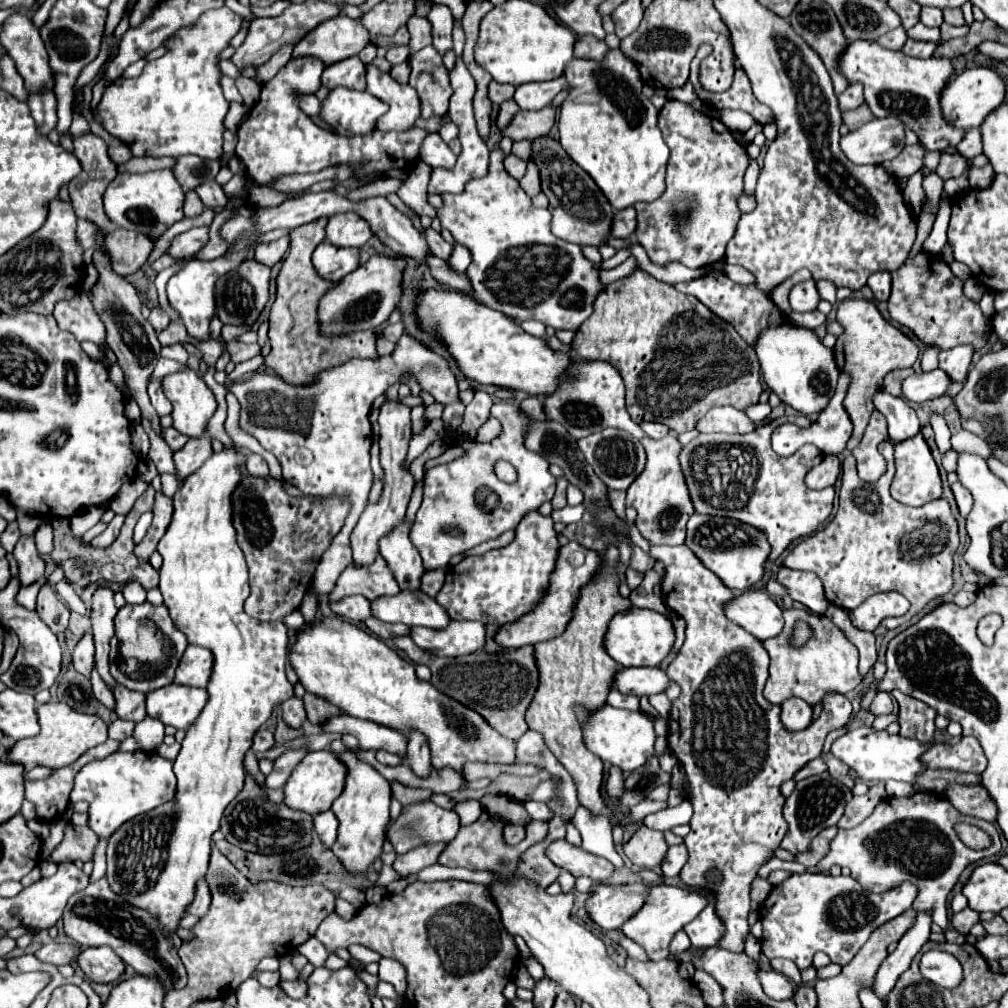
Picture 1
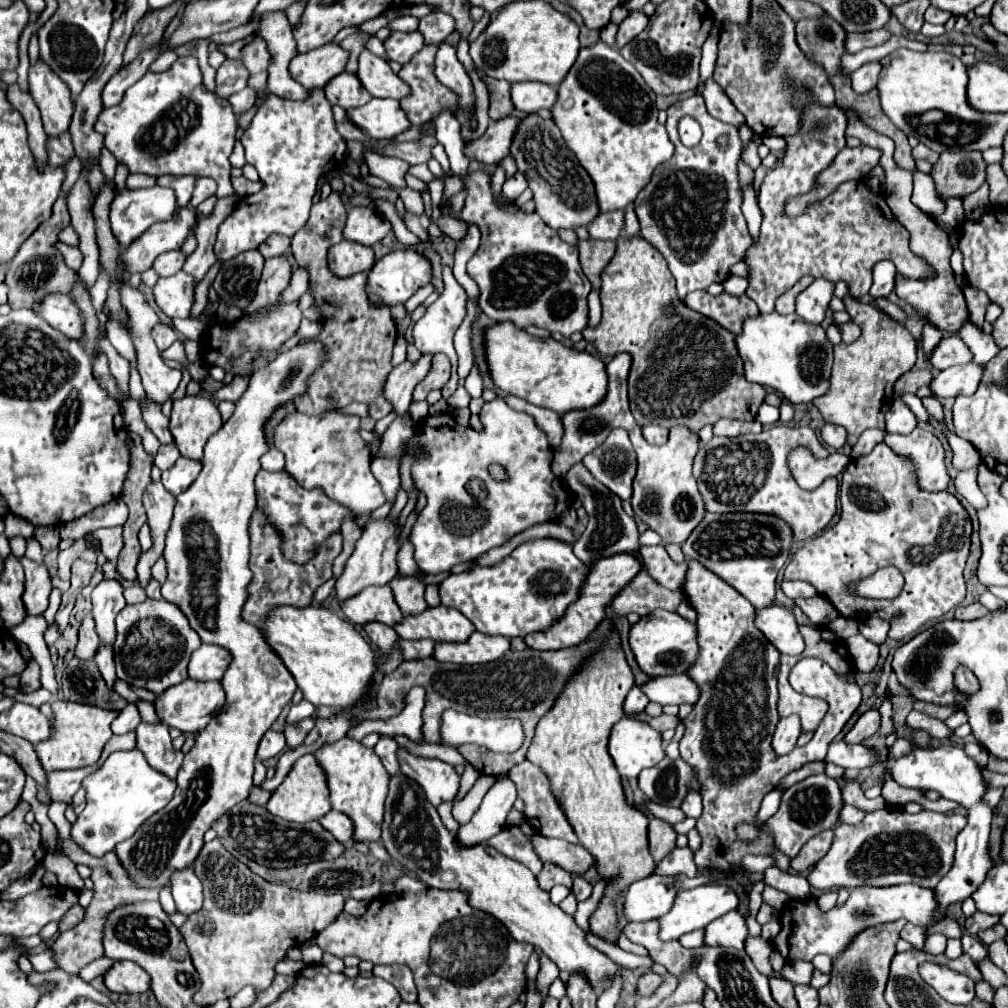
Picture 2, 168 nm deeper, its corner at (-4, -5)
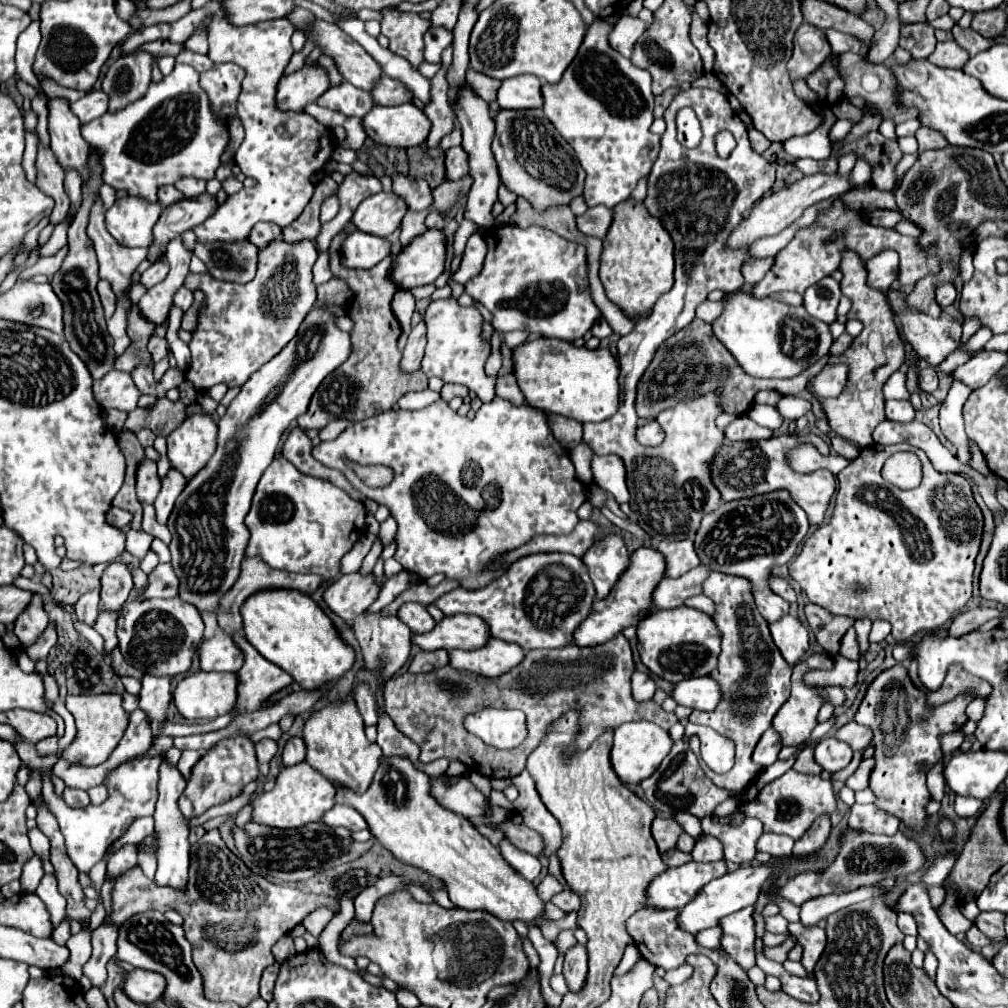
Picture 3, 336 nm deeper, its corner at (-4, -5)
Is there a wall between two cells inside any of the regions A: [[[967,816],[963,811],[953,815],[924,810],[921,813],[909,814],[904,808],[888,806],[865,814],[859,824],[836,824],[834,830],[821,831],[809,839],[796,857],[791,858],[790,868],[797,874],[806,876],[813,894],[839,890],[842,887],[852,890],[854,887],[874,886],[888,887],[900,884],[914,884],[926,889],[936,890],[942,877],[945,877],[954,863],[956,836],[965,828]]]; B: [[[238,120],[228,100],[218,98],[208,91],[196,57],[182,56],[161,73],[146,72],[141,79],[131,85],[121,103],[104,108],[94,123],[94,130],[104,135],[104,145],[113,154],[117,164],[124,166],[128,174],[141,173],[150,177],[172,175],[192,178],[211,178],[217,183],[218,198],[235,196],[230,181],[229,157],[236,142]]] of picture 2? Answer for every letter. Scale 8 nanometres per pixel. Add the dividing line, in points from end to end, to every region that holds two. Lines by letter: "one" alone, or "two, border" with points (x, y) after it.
A: two, border (834, 830), (828, 850), (804, 874)
B: one

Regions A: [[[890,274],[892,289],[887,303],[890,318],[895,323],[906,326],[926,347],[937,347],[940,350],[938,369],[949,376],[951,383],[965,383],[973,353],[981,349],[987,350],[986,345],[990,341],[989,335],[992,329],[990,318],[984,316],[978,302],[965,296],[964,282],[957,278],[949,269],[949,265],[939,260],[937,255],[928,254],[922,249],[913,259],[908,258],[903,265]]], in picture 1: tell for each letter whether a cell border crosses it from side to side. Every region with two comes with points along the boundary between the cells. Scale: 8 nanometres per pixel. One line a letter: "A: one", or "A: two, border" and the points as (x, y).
A: two, border (940, 351), (951, 349), (961, 344), (970, 345), (974, 351)

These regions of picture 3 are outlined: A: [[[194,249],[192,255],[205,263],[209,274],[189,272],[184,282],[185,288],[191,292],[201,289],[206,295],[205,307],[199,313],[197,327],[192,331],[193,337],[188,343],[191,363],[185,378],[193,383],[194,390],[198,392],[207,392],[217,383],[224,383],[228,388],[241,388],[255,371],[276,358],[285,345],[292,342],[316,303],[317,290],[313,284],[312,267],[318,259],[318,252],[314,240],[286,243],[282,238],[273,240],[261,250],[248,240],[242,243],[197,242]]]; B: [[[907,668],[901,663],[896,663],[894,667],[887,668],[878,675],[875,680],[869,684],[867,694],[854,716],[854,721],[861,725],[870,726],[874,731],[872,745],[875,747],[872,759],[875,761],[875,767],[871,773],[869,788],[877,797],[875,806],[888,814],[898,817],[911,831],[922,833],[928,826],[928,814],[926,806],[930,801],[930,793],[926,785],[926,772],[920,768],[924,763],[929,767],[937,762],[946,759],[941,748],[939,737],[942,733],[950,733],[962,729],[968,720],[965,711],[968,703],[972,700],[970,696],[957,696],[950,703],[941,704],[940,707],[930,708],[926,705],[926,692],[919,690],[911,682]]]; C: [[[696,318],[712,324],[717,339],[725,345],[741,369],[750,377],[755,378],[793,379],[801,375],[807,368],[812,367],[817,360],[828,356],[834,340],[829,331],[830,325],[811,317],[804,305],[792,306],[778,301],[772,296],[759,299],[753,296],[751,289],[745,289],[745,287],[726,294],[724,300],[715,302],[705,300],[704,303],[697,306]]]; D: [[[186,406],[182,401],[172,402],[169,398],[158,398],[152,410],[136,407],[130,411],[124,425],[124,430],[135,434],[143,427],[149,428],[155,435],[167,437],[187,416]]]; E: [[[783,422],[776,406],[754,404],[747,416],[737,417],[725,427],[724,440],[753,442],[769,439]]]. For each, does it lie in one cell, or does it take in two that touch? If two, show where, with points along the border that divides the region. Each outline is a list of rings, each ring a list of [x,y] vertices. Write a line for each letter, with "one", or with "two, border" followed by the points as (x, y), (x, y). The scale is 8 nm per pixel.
A: two, border (260, 250), (257, 255), (254, 276), (245, 284), (221, 280), (209, 274)
B: one
C: two, border (724, 300), (722, 311), (711, 323)
D: one
E: two, border (747, 416), (754, 422), (773, 430)

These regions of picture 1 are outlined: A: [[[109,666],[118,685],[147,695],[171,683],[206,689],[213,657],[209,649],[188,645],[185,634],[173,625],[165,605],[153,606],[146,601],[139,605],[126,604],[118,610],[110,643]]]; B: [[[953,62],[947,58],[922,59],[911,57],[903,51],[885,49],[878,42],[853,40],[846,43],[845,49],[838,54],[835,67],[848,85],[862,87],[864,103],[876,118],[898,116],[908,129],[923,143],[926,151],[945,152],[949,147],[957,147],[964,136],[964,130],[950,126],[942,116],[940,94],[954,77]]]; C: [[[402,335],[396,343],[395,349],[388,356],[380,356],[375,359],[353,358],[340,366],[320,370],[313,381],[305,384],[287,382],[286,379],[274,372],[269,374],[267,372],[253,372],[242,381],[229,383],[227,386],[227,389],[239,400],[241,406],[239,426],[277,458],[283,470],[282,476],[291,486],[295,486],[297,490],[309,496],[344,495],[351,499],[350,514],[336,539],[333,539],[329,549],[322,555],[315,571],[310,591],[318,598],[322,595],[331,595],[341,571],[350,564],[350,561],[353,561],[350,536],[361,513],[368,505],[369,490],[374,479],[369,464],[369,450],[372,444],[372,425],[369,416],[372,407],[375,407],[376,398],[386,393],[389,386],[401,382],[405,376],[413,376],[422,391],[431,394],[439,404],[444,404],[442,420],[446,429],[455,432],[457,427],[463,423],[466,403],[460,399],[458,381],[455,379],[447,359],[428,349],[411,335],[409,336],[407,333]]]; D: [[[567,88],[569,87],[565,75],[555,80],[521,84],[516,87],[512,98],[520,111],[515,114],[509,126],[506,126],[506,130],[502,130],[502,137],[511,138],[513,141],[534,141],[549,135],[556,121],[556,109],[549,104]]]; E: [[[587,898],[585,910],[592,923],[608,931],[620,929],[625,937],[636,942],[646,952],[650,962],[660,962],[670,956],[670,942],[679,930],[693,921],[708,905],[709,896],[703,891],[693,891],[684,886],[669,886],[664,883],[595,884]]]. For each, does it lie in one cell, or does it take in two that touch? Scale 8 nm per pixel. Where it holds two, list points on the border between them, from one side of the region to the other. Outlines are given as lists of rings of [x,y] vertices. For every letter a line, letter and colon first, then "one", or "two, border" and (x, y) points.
A: two, border (188, 645), (176, 665), (173, 682)
B: one
C: one
D: two, border (549, 105), (533, 110), (520, 110)
E: two, border (648, 884), (640, 907), (620, 926), (620, 929)

